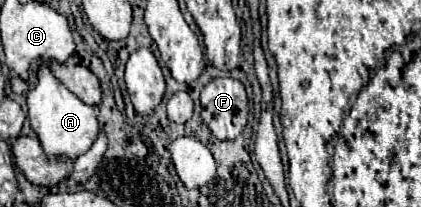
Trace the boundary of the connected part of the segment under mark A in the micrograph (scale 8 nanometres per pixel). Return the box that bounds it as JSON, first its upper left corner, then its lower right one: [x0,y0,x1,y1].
[26,66,100,160]

